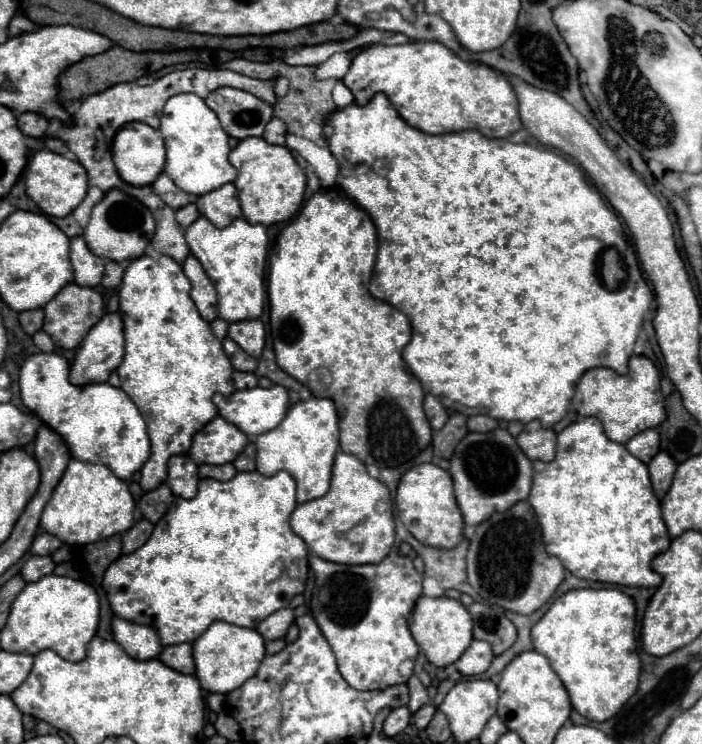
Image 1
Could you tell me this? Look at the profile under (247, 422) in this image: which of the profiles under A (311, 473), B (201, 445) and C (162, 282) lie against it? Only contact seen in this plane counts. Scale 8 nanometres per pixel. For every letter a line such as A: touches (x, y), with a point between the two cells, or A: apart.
A: touches (274, 427)
B: touches (235, 426)
C: touches (221, 394)

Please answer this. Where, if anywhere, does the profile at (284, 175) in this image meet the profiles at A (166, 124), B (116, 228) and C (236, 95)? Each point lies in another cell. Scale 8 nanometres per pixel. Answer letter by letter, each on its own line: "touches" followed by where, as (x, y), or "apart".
A: touches (232, 165)
B: apart
C: touches (250, 137)

